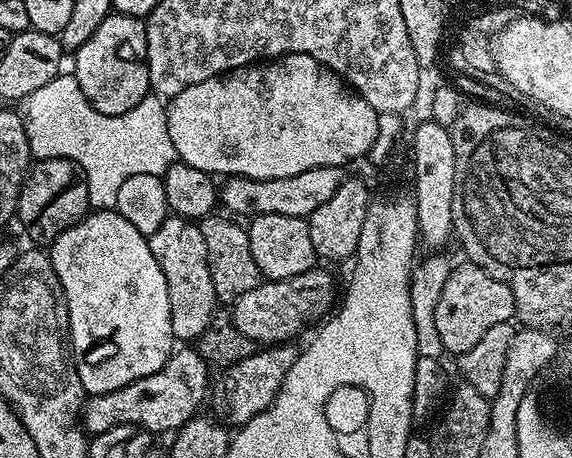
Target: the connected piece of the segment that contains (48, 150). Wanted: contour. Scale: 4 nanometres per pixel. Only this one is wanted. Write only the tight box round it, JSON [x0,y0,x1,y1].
[28,75,176,211]

